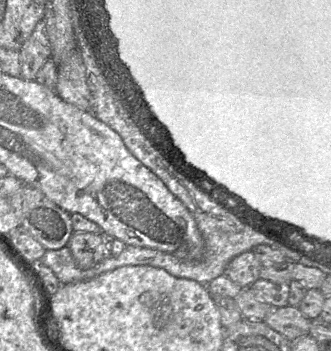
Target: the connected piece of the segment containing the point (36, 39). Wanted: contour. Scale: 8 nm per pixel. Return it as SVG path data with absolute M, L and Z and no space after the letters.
M42 19L20 49L21 78L35 80L38 71L51 57L52 49Z

